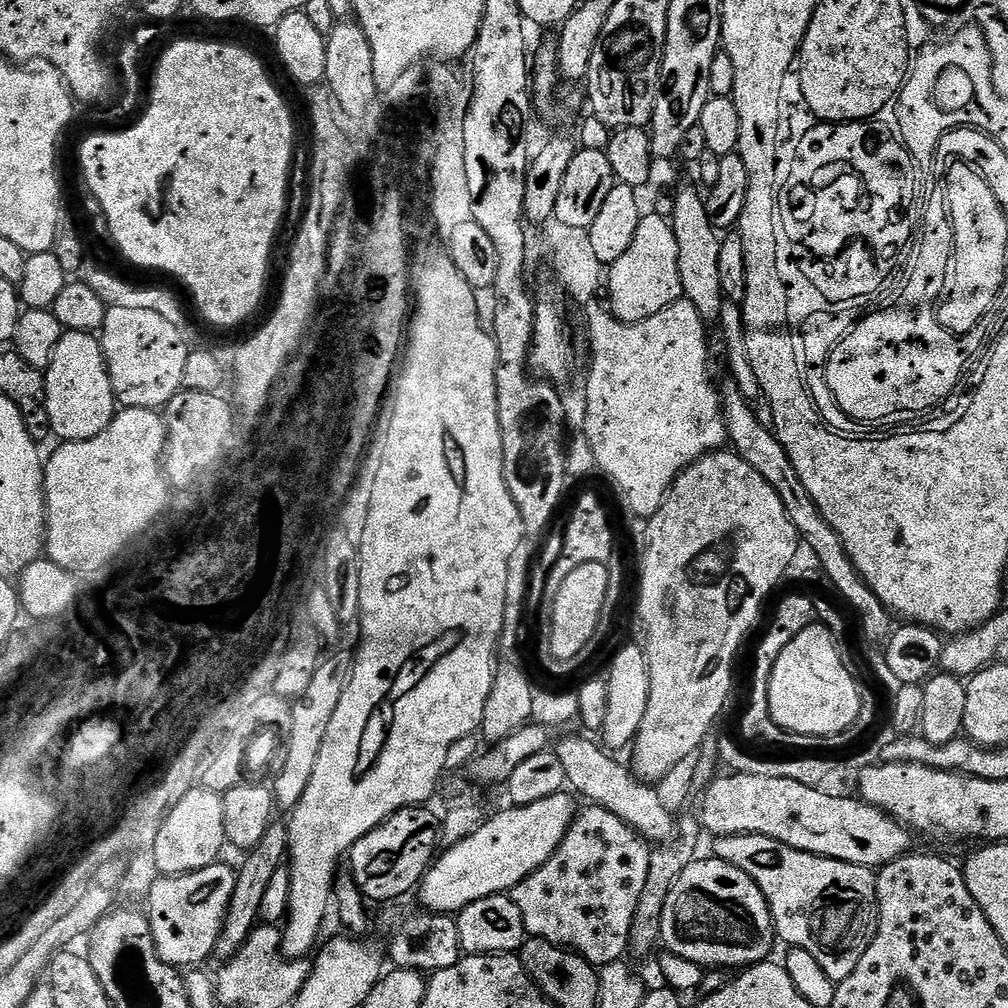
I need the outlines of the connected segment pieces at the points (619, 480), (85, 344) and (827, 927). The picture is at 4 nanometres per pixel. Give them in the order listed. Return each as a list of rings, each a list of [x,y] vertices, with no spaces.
[[[681,298],[666,310],[658,310],[654,318],[646,318],[642,322],[627,324],[616,319],[607,307],[592,306],[588,312],[588,336],[592,339],[592,365],[588,368],[588,389],[584,392],[584,427],[582,433],[589,440],[589,448],[596,459],[596,468],[608,475],[614,491],[620,500],[629,508],[632,516],[655,516],[663,505],[672,487],[672,483],[680,477],[684,469],[689,468],[696,460],[701,460],[709,452],[718,452],[725,447],[728,431],[724,425],[724,415],[720,412],[720,393],[717,385],[712,385],[712,376],[708,373],[708,332],[706,321],[700,317],[698,310],[688,300]]]
[[[65,331],[52,355],[50,366],[44,372],[46,382],[46,410],[50,414],[52,436],[60,442],[70,440],[89,440],[106,430],[116,417],[118,405],[110,382],[108,364],[104,361],[104,352],[95,335],[87,332]]]
[[[758,834],[718,836],[711,843],[715,859],[730,862],[754,878],[770,906],[777,937],[785,940],[788,948],[807,950],[836,985],[854,974],[854,966],[862,962],[862,954],[874,942],[880,925],[877,873],[873,869],[794,850]]]

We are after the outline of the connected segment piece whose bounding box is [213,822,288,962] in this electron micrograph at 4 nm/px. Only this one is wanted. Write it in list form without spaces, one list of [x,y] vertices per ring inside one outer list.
[[[272,822],[268,825],[266,834],[256,848],[251,849],[241,866],[237,869],[234,893],[231,894],[230,906],[227,908],[227,918],[224,928],[216,943],[213,955],[226,962],[245,944],[252,929],[255,928],[260,917],[262,897],[266,894],[267,883],[280,869],[287,857],[288,830],[285,823]]]

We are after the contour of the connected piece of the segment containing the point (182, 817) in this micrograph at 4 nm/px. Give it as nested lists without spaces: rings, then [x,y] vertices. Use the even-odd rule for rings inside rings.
[[[195,786],[172,809],[161,823],[157,841],[154,842],[154,862],[160,876],[181,876],[194,870],[202,870],[206,866],[217,863],[221,859],[220,851],[226,848],[224,823],[222,822],[222,796],[219,792],[211,792],[203,786]]]

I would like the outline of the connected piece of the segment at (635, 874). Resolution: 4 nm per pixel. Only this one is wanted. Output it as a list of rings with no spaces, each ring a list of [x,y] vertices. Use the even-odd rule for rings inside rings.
[[[588,806],[585,812],[584,809],[577,811],[552,857],[510,893],[514,906],[518,906],[518,914],[522,914],[525,933],[559,948],[567,948],[589,960],[593,966],[624,960],[629,951],[628,938],[634,922],[634,910],[638,906],[638,898],[642,898],[642,886],[646,886],[651,861],[649,841],[622,822],[622,818],[595,806]]]

